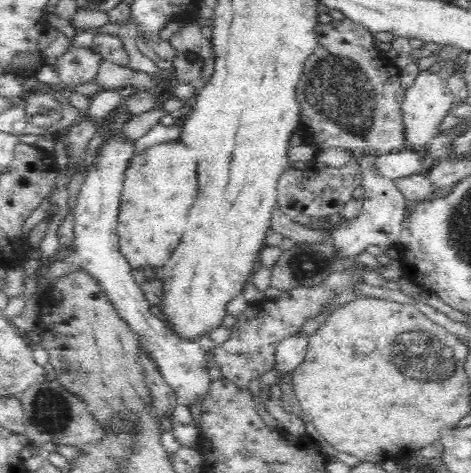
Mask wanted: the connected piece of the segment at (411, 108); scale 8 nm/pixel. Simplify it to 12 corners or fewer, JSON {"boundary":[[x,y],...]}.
{"boundary":[[419,72],[402,102],[405,150],[427,145],[453,106],[448,82]]}

